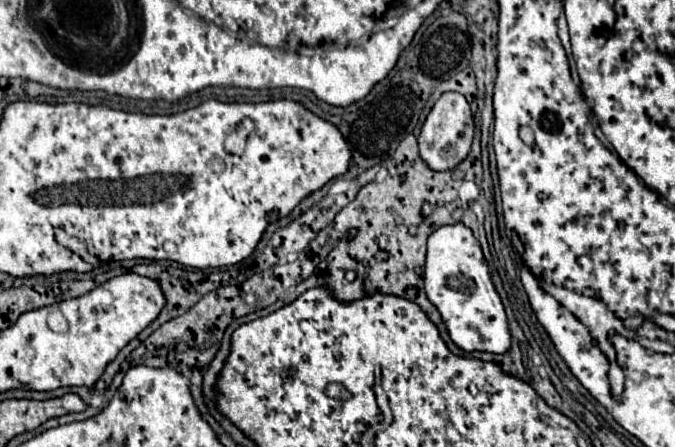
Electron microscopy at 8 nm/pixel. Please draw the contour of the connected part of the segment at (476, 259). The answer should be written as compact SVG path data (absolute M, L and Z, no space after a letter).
M443 225L429 235L425 261L425 293L439 309L451 341L463 351L505 353L511 345L505 309L491 283L489 267L483 259L481 245L475 235L463 225Z

